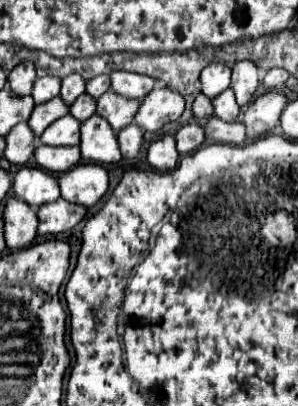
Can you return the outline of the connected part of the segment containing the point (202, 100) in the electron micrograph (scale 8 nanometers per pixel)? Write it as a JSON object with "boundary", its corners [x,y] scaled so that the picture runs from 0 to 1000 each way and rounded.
{"boundary":[[[671,229],[671,234],[658,239],[658,249],[651,249],[644,273],[651,273],[651,288],[664,288],[664,293],[678,293],[678,288],[711,288],[711,244],[698,244],[698,239],[685,239],[685,234]]]}

